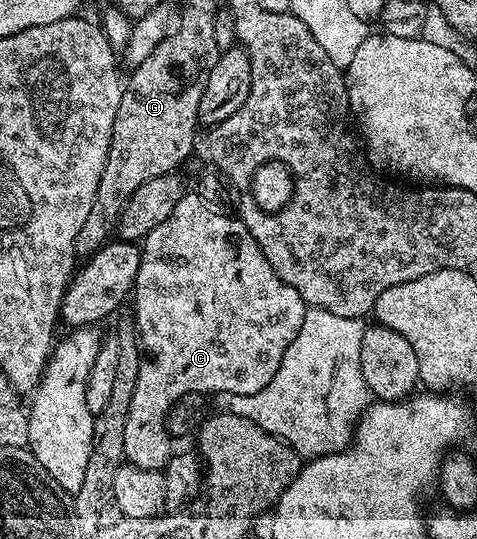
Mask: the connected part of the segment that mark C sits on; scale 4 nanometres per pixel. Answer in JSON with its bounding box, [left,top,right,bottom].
[123,192,307,471]

